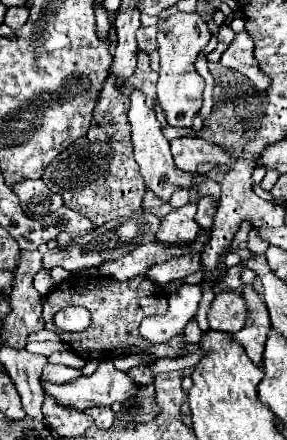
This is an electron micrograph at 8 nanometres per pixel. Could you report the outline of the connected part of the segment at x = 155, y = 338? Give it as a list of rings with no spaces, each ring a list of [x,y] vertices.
[[[182,286],[178,292],[168,298],[168,312],[162,316],[150,316],[140,324],[140,334],[154,344],[168,342],[170,338],[184,334],[184,328],[190,318],[194,318],[198,310],[198,302],[202,298],[200,286]]]

